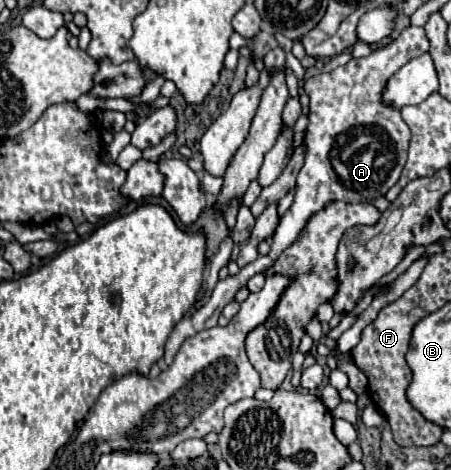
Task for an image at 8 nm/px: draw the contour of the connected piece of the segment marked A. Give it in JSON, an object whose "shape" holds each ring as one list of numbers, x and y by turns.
{"shape":[[407,27,399,39,381,51,373,51,369,57,351,59,347,65,333,69,331,73,321,73,305,81,305,93,309,95,309,127,303,139,305,145,305,163,297,175,295,199,289,211,281,217,271,251,257,257,257,261,245,265,237,275,229,275,219,281,211,293,211,299,197,311,187,313,179,325,173,329,165,345,165,361,171,365,181,343,199,331,211,329,217,325,217,319,223,307,233,301,235,293,247,285,249,277,267,271,277,257,297,241,299,233,307,221,333,201,361,203,383,197,397,181,407,161,407,147,411,131,401,119,401,113,393,105,381,101,381,93,393,73,397,73,409,59,419,57,429,51,429,39,425,37,423,27]]}

